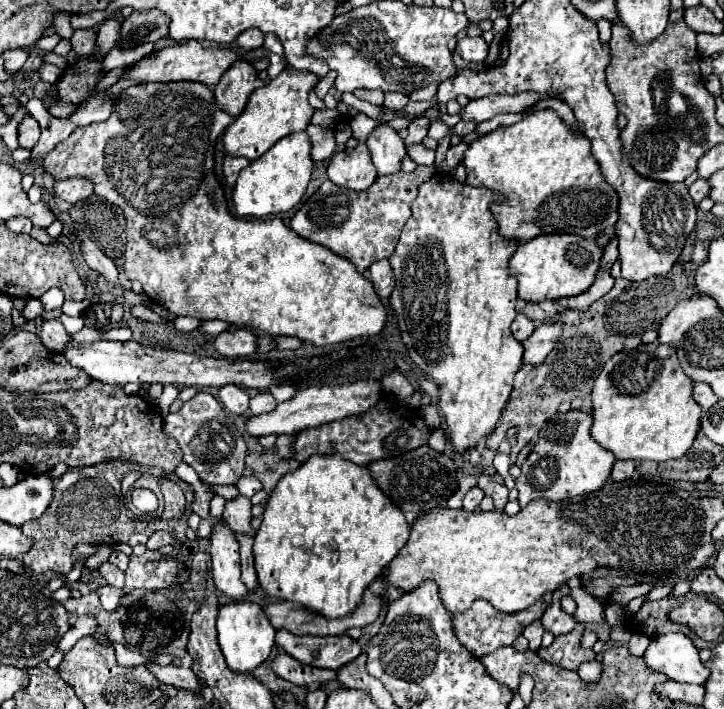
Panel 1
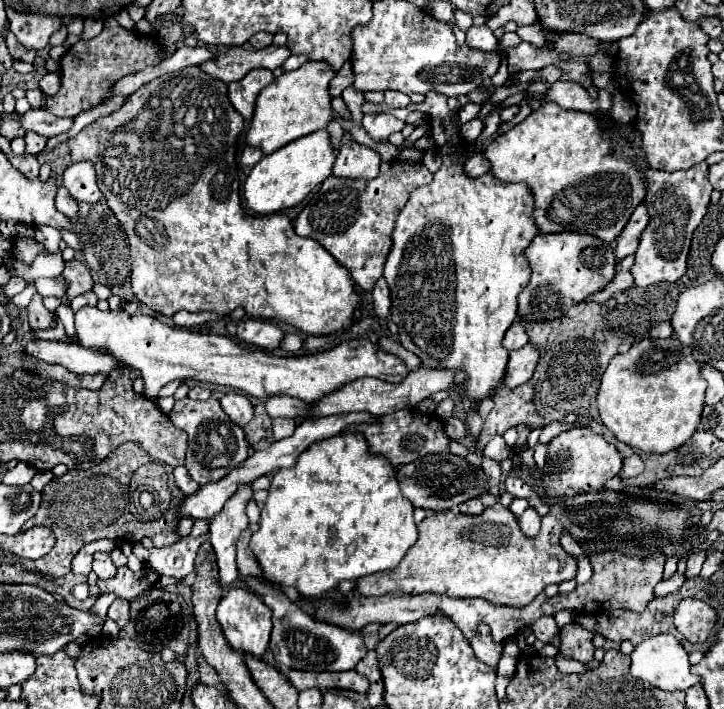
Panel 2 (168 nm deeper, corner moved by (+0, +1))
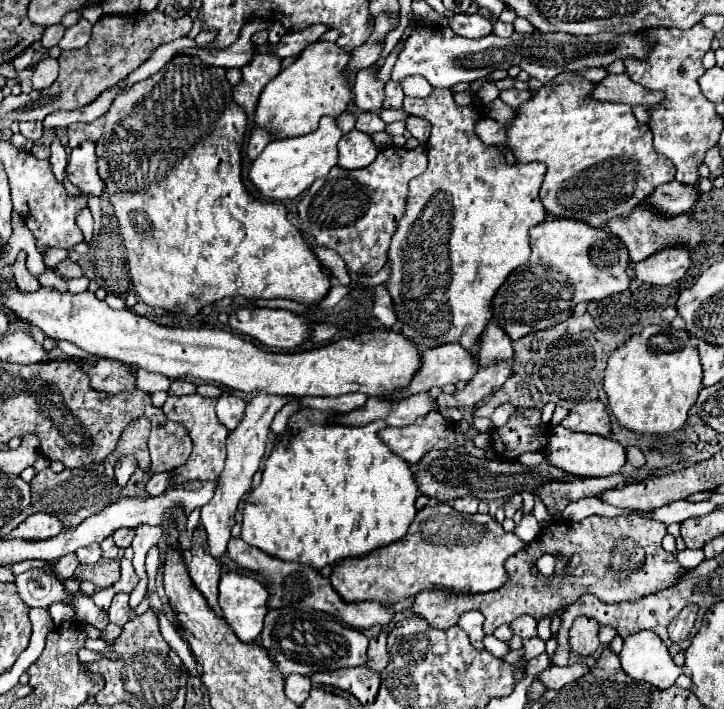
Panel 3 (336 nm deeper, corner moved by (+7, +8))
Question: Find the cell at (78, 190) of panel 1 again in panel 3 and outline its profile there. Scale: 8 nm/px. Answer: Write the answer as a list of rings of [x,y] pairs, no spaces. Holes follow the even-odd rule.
[[[86,141],[86,143],[80,143],[76,149],[72,149],[68,167],[66,167],[66,175],[68,175],[68,181],[74,183],[82,193],[86,193],[86,195],[102,193],[104,183],[96,171],[94,143]]]

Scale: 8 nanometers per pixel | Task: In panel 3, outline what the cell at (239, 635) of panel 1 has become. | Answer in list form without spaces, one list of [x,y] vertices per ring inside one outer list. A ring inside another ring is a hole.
[[[224,573],[220,579],[218,603],[224,619],[244,643],[256,641],[262,631],[262,621],[268,611],[268,591],[252,577],[238,573]]]

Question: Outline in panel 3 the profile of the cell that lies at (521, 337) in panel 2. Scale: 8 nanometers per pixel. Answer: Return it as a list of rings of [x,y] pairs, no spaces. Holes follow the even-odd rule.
[[[494,321],[488,323],[480,341],[482,341],[480,351],[478,351],[478,363],[480,365],[494,363],[494,359],[510,359],[514,355],[510,337]]]

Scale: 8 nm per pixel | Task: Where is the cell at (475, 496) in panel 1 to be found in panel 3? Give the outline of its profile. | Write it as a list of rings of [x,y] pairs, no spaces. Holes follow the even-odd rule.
[[[460,497],[454,501],[454,509],[462,513],[476,513],[478,511],[478,499],[474,497]]]

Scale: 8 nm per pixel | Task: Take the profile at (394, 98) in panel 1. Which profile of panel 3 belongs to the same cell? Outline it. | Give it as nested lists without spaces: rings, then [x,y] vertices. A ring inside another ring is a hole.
[[[388,81],[384,91],[386,91],[386,97],[384,97],[384,107],[386,107],[386,109],[390,109],[390,107],[398,109],[398,107],[402,107],[404,93],[402,93],[400,83],[396,83],[396,81]]]

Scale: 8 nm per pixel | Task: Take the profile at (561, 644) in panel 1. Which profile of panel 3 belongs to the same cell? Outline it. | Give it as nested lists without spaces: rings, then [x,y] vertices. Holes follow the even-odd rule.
[[[578,617],[574,619],[570,627],[570,651],[578,657],[590,657],[598,647],[598,629],[600,625],[594,623],[594,619],[588,617]]]

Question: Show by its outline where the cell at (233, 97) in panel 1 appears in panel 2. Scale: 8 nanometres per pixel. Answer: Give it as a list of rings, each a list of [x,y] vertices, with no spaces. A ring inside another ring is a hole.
[[[255,68],[255,70],[249,70],[243,80],[229,84],[229,100],[231,100],[231,104],[235,106],[235,110],[237,110],[245,120],[251,120],[251,118],[253,118],[255,100],[257,100],[257,96],[259,96],[259,92],[261,92],[267,84],[271,84],[273,80],[275,80],[275,78],[273,78],[273,72],[271,72],[271,70]]]

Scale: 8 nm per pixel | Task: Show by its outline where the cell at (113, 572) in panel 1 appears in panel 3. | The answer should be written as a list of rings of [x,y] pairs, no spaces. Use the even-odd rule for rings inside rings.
[[[92,543],[88,547],[82,547],[76,551],[82,567],[94,567],[100,559],[102,559],[102,551],[100,551],[100,545],[98,543]]]

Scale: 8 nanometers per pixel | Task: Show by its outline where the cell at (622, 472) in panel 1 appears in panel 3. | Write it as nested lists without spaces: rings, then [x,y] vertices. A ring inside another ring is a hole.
[[[626,447],[626,459],[628,459],[628,463],[634,467],[634,469],[638,469],[638,467],[642,467],[644,465],[644,455],[642,455],[642,451],[638,449],[638,447]]]

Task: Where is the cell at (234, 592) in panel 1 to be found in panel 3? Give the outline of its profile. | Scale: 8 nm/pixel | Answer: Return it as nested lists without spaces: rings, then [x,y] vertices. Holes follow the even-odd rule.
[[[258,393],[246,405],[246,413],[244,413],[244,419],[240,421],[240,425],[234,431],[230,431],[230,435],[228,435],[228,443],[226,443],[226,451],[228,451],[226,467],[224,467],[224,471],[218,477],[218,487],[216,487],[216,493],[214,493],[212,501],[202,507],[202,525],[204,525],[206,533],[208,533],[208,545],[210,545],[210,553],[212,553],[214,559],[220,559],[226,553],[226,545],[228,545],[228,539],[230,539],[230,529],[236,523],[234,515],[238,511],[238,503],[242,501],[246,491],[250,491],[252,477],[258,471],[260,459],[264,457],[266,435],[270,431],[270,423],[274,419],[274,415],[286,403],[288,403],[288,397]]]

